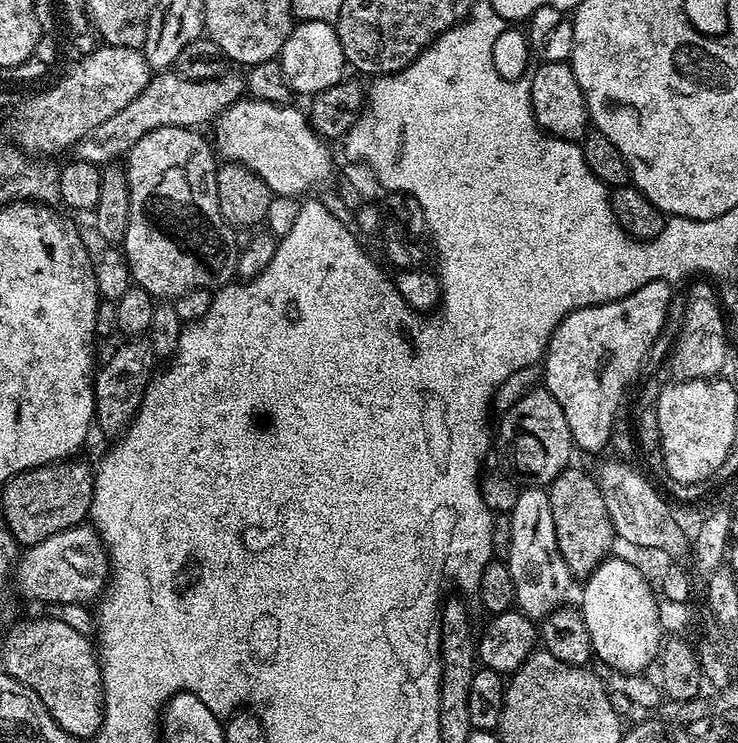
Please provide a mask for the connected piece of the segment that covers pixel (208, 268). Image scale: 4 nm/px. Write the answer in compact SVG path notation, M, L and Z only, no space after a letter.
M162 126L138 138L138 142L126 154L130 222L126 226L122 251L128 259L128 271L133 281L153 298L175 298L195 288L219 290L236 276L237 233L233 225L224 221L218 206L218 156L213 145L209 141L207 144L198 133L196 128Z

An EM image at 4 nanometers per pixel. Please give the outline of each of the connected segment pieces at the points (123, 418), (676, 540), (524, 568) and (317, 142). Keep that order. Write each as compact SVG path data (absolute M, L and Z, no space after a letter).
M132 338L121 343L114 356L99 365L94 376L96 398L94 423L105 431L108 438L119 437L129 422L136 417L136 412L144 397L144 391L152 381L157 368L158 357L153 352L151 343L144 338Z
M611 458L598 471L598 483L600 493L604 495L606 510L610 514L613 533L620 536L628 544L633 544L636 548L657 548L660 552L680 552L684 548L684 532L676 525L676 520L672 517L672 512L668 509L669 501L662 495L661 489L656 488L640 472L635 472L631 463L619 458Z
M542 486L523 487L514 510L508 515L511 518L511 546L506 563L514 580L516 604L525 616L542 620L567 601L565 598L574 583L572 572L557 550L547 489Z
M251 98L237 100L225 112L221 112L214 121L214 127L216 127L214 148L225 161L235 162L254 170L254 174L261 176L266 186L275 195L300 198L303 197L303 192L316 187L319 189L329 183L327 180L332 176L332 152L328 149L331 147L308 123L307 115L301 109L299 112L292 107L288 104L271 104Z

